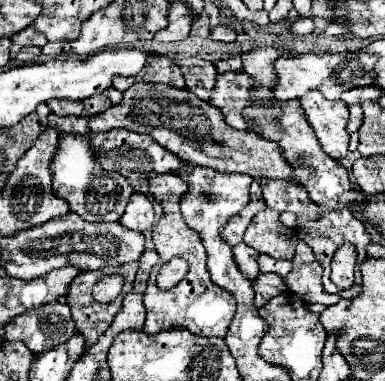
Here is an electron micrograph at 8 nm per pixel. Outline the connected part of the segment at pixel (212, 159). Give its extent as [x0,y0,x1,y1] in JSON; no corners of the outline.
[90,82,296,184]

